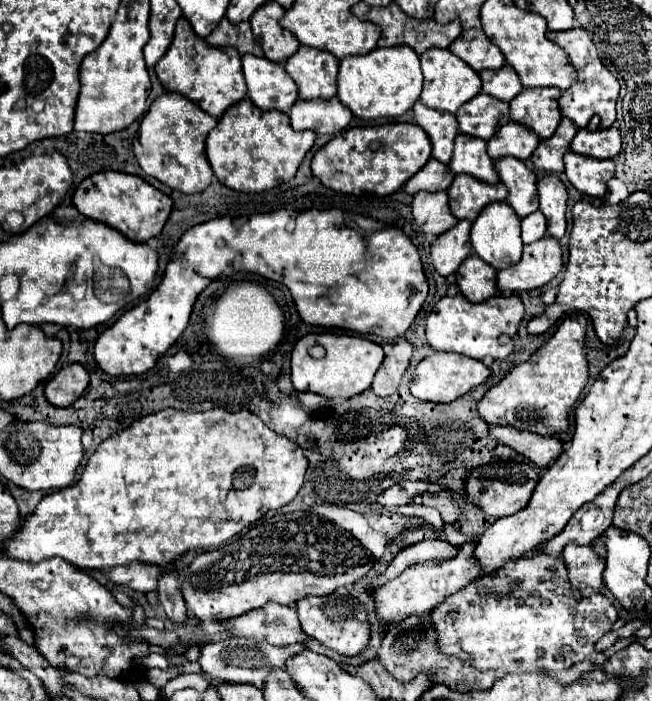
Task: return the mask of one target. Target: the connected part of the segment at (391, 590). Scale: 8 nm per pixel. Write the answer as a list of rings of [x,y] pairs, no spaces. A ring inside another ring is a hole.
[[[461,544],[459,554],[453,560],[447,560],[443,564],[425,562],[407,568],[403,574],[399,574],[395,580],[389,580],[381,588],[375,590],[375,608],[381,616],[381,622],[385,624],[397,624],[403,622],[409,616],[421,616],[431,612],[435,606],[439,606],[447,596],[455,594],[457,590],[465,588],[475,576],[479,576],[479,570],[473,566],[473,548],[475,544]]]

